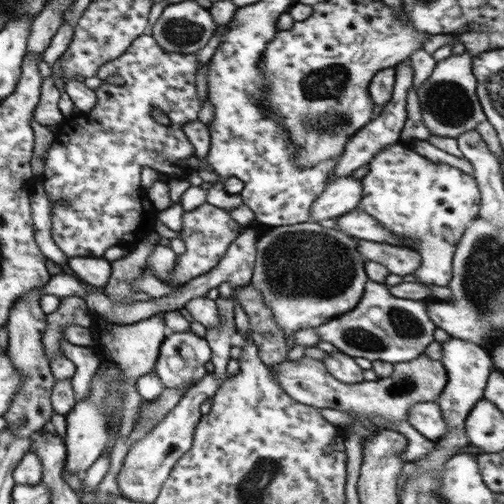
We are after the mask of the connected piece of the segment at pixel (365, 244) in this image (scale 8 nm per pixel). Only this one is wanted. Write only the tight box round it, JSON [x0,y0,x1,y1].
[357,239,421,276]

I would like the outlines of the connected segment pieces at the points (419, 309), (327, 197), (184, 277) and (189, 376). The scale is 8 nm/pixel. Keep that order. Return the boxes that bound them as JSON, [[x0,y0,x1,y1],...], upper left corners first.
[[316,279,436,365],[311,174,363,220],[167,203,243,287],[154,331,210,396]]

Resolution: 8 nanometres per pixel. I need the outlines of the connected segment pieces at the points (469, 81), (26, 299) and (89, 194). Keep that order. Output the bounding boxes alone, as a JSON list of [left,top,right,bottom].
[[417,51,486,139],[2,286,55,436],[42,35,203,258]]

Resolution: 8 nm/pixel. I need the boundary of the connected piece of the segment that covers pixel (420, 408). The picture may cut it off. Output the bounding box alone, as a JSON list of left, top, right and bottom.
[407,402,449,442]

